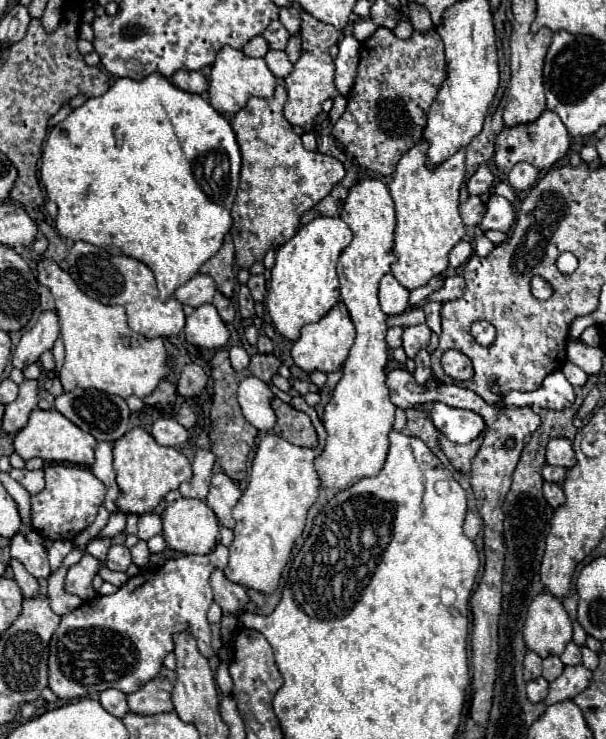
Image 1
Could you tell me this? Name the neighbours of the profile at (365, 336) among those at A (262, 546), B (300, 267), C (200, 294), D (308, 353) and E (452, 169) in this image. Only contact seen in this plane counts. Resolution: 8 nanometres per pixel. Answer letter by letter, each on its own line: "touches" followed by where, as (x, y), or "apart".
A: touches (322, 449)
B: touches (340, 255)
C: apart
D: touches (355, 332)
E: touches (394, 227)

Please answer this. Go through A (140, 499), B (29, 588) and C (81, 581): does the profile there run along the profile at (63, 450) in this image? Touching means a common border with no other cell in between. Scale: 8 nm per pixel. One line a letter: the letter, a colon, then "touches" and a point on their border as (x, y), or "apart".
A: apart
B: apart
C: apart

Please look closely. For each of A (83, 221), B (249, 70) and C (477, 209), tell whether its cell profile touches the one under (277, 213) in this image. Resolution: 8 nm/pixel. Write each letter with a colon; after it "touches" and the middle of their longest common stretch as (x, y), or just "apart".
A: touches (239, 172)
B: touches (257, 96)
C: apart

